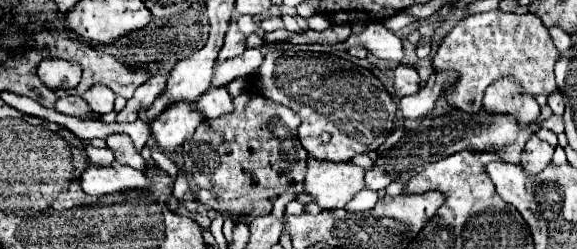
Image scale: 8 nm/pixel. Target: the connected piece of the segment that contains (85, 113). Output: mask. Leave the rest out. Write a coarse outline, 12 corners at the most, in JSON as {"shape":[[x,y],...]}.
{"shape":[[79,95],[59,97],[55,111],[93,119]]}

